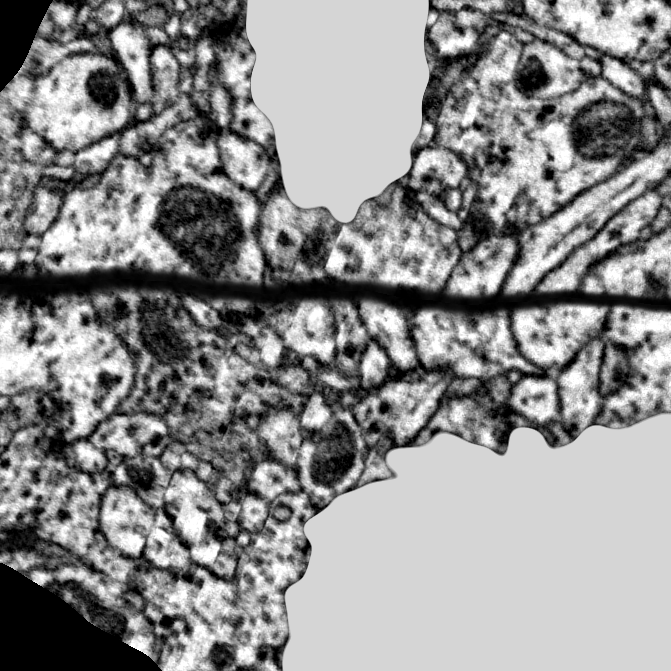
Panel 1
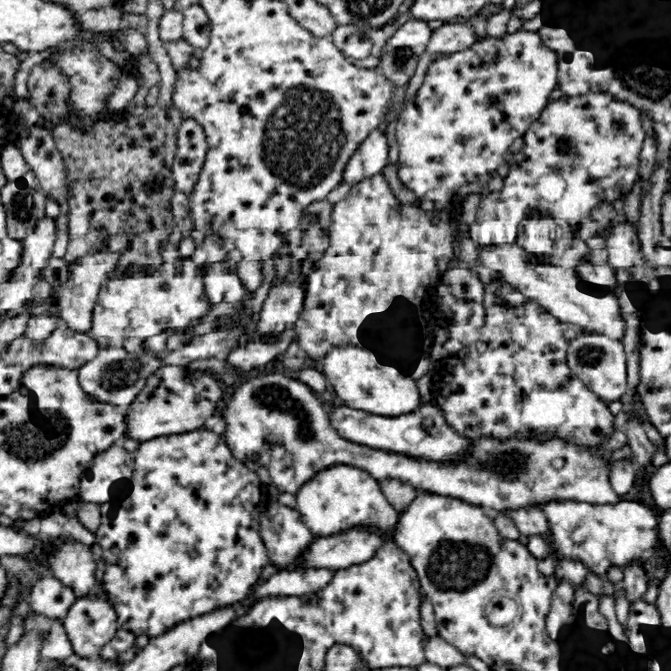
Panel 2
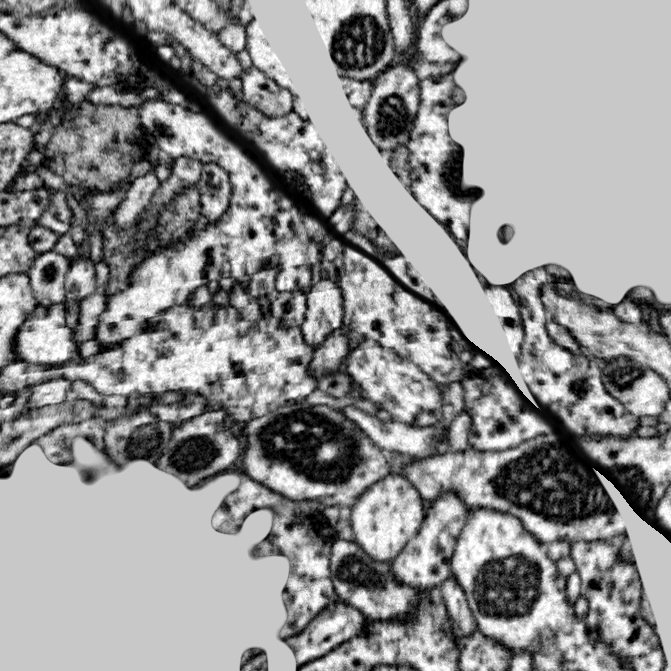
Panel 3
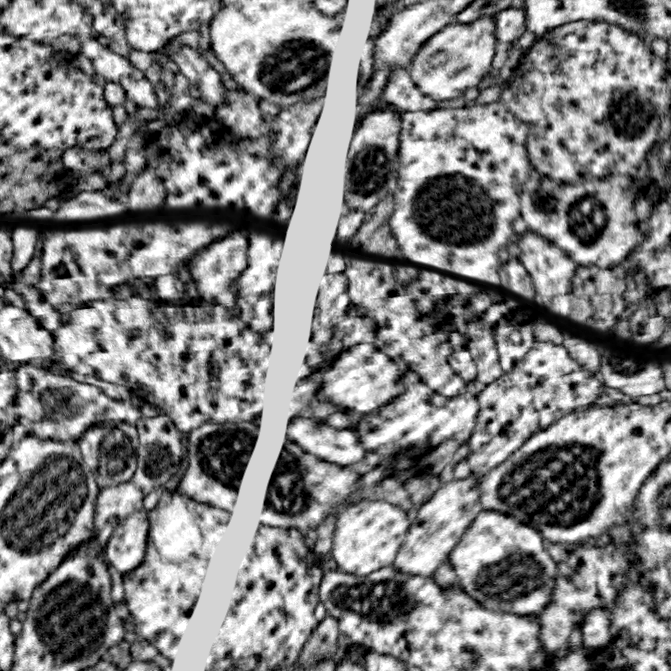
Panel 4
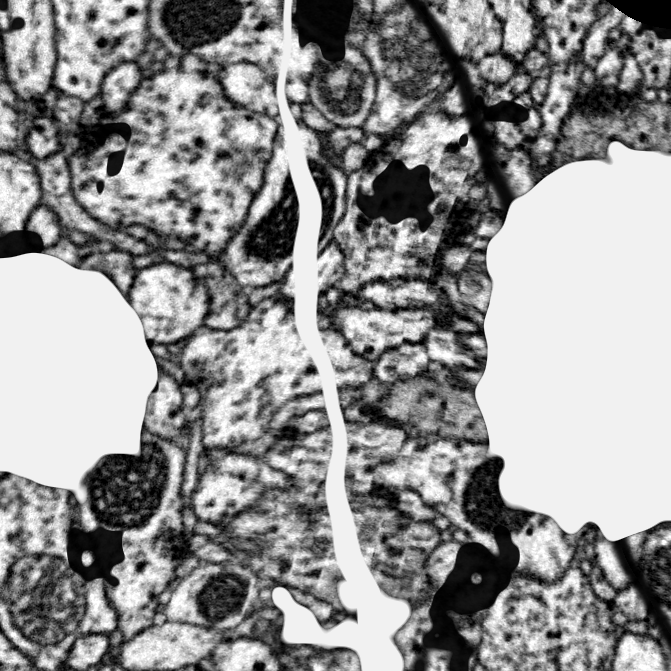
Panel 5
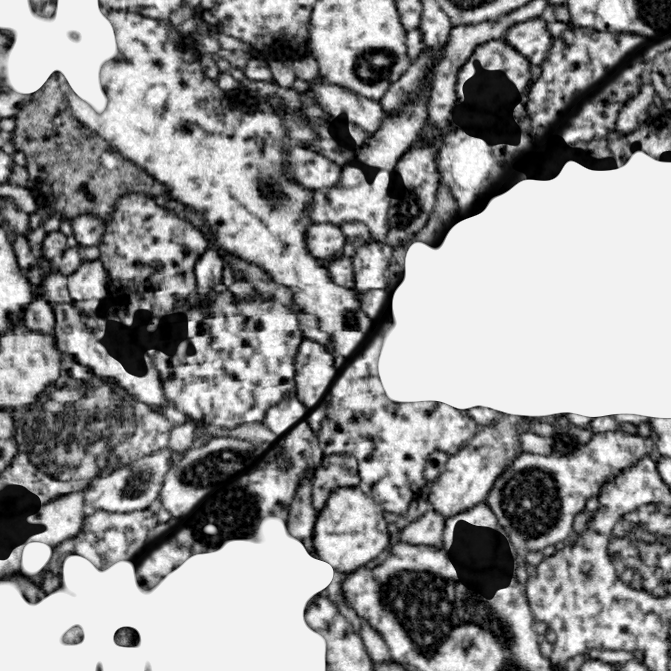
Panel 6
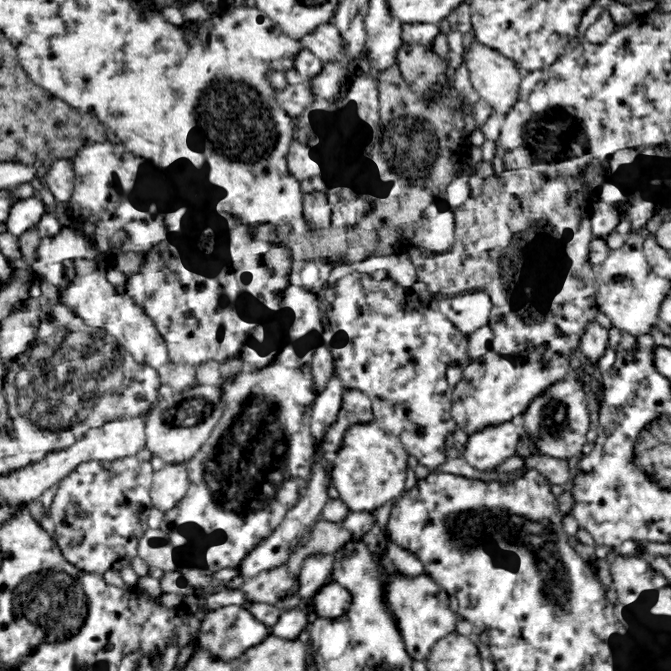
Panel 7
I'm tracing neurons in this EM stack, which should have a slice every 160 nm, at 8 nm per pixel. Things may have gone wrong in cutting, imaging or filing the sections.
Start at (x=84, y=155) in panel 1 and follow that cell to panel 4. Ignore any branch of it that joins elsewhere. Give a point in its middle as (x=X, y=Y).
(x=242, y=116)

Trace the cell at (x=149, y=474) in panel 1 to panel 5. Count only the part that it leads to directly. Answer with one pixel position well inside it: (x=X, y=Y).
(x=497, y=68)

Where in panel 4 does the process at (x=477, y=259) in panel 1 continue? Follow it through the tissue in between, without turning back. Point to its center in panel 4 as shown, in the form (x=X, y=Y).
(x=362, y=378)

